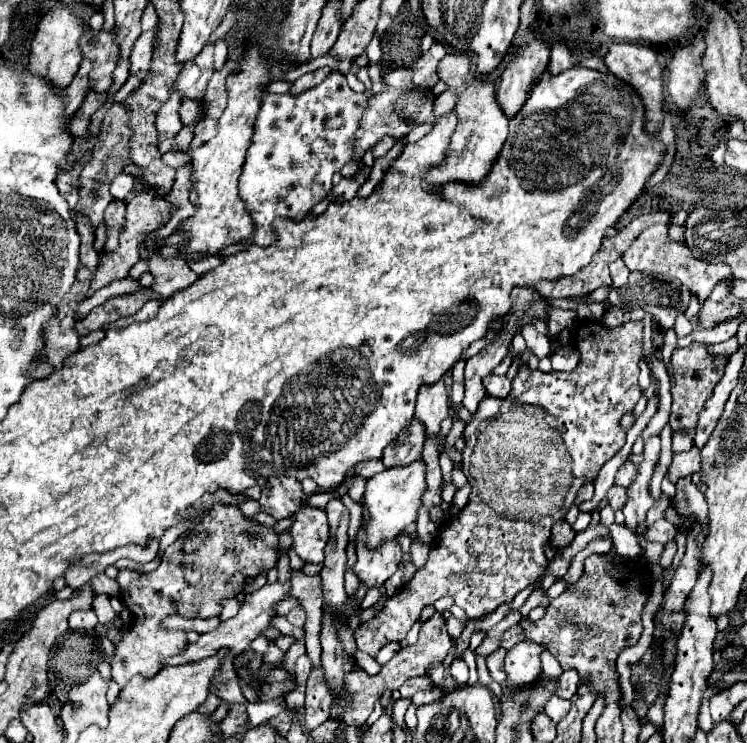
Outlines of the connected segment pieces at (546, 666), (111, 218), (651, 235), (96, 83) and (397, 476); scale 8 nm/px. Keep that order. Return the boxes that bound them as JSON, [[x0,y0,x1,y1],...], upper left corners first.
[[541,650,563,679],[105,200,125,252],[621,224,731,304],[79,30,119,92],[361,462,427,550]]

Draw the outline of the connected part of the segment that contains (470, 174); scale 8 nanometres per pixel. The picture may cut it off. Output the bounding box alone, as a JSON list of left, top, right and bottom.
[425,54,509,186]

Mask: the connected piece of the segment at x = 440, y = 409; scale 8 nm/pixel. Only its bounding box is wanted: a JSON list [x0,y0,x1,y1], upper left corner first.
[415,380,449,436]

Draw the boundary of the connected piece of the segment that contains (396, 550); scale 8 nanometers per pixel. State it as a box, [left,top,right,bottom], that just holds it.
[353,538,403,590]

